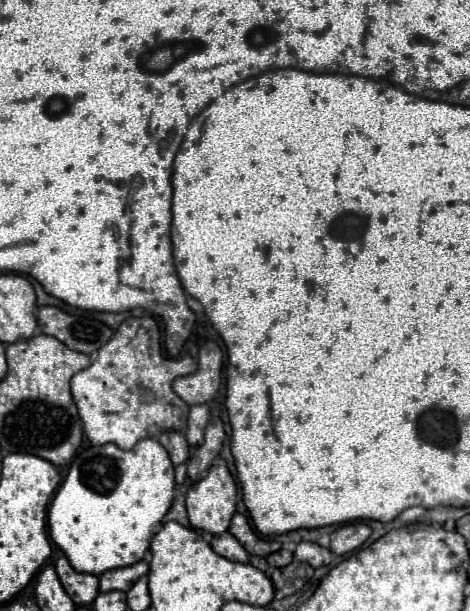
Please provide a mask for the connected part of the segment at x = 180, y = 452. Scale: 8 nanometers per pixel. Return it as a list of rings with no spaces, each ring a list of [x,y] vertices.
[[[178,431],[162,433],[162,435],[158,435],[158,443],[168,451],[170,461],[174,465],[180,465],[180,463],[188,461],[188,443],[186,443],[182,433],[178,433]]]

